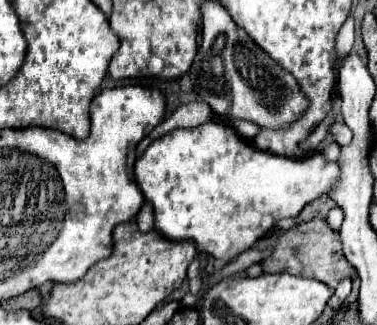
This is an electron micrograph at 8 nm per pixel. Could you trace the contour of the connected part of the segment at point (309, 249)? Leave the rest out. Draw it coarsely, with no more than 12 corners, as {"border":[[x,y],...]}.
{"border":[[313,216],[283,232],[265,274],[315,278],[329,288],[357,272],[339,230]]}

